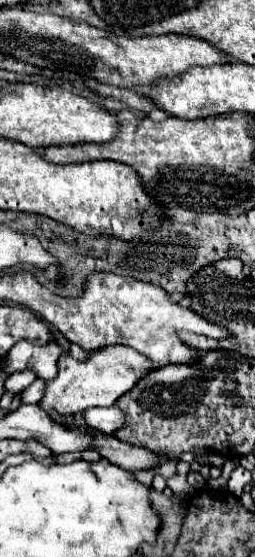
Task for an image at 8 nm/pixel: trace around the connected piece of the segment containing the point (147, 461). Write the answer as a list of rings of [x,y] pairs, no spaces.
[[[95,434],[95,448],[101,454],[101,458],[113,462],[115,466],[135,472],[135,470],[149,470],[155,468],[157,456],[151,454],[149,450],[143,448],[135,448],[129,444],[123,444],[121,440],[117,440],[115,436],[107,436],[107,434]]]

